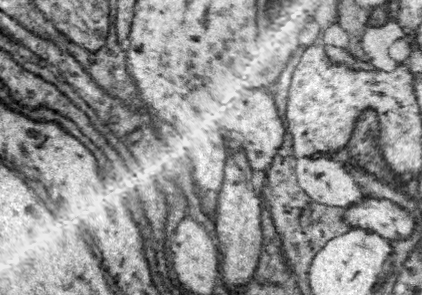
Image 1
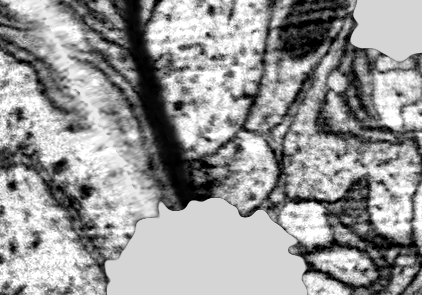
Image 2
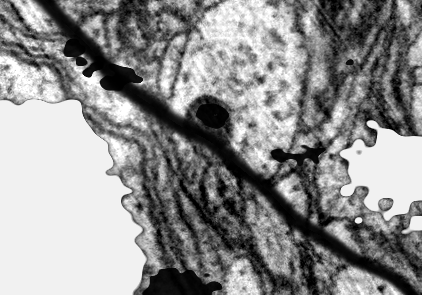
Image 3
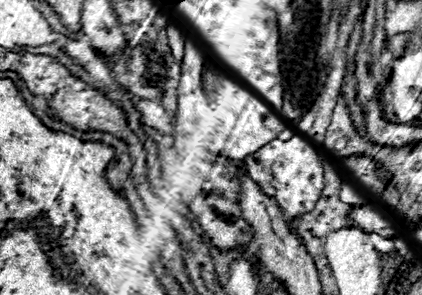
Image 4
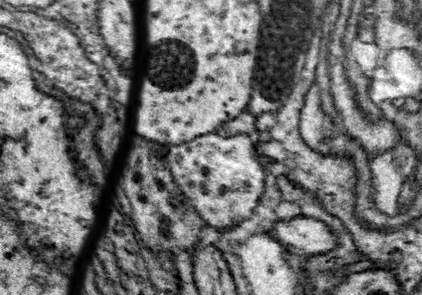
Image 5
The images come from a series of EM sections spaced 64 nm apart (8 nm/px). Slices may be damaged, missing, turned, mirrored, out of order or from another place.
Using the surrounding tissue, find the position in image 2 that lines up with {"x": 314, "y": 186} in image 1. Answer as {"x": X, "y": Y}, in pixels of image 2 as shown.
{"x": 300, "y": 227}

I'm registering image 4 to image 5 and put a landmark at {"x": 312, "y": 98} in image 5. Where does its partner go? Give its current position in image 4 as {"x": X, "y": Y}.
{"x": 334, "y": 116}

